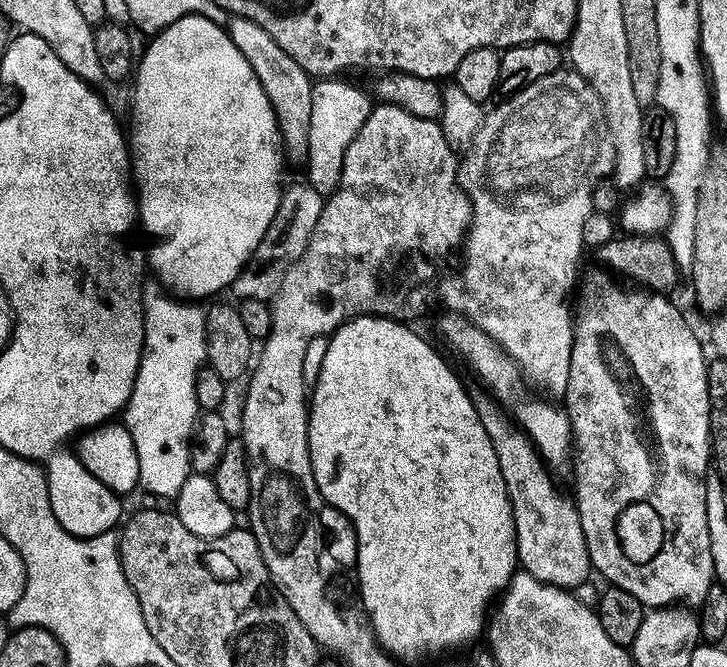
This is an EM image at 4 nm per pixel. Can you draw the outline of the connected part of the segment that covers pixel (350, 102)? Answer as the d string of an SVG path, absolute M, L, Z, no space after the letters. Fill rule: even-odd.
M340 78L321 80L313 87L314 118L311 122L312 146L310 149L310 165L312 164L311 183L317 186L332 183L339 185L340 176L344 172L344 155L348 147L356 141L358 134L366 126L374 111L373 101L360 88L352 84L343 84Z

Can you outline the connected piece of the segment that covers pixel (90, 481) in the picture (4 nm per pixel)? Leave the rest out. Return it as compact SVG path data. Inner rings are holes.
M71 451L54 453L46 463L46 475L54 518L58 518L61 526L72 536L80 540L98 538L113 531L117 527L115 524L119 525L125 519L119 498L103 484L105 481L99 475L86 470L78 456Z

